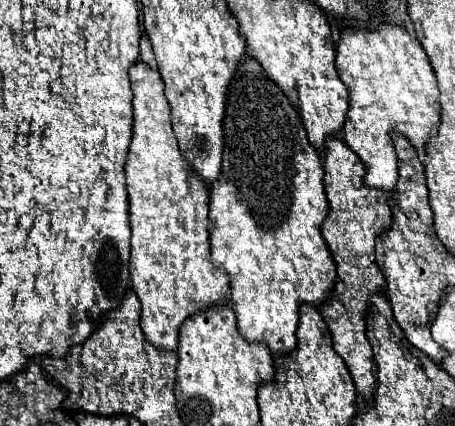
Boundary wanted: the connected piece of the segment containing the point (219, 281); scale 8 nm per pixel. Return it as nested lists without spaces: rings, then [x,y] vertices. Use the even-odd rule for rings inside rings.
[[[142,58],[130,66],[130,84],[132,84],[132,142],[126,160],[126,188],[130,202],[130,226],[132,226],[132,252],[130,252],[130,278],[132,288],[140,298],[142,316],[140,326],[150,344],[162,350],[178,350],[178,328],[194,312],[222,304],[228,298],[228,276],[222,268],[212,264],[210,258],[210,238],[208,238],[208,186],[190,172],[190,164],[178,148],[178,140],[172,130],[170,104],[164,96],[164,82],[156,70],[152,70]]]

